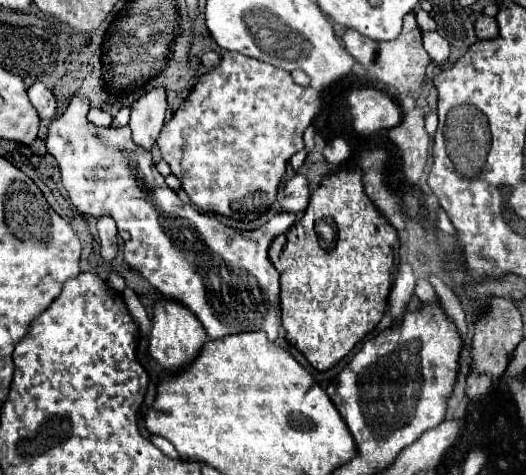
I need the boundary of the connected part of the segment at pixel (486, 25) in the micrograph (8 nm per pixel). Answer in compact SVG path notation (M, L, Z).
M479 16L475 20L475 34L479 40L487 40L487 38L495 38L497 36L497 22L495 18L489 18L489 16Z

